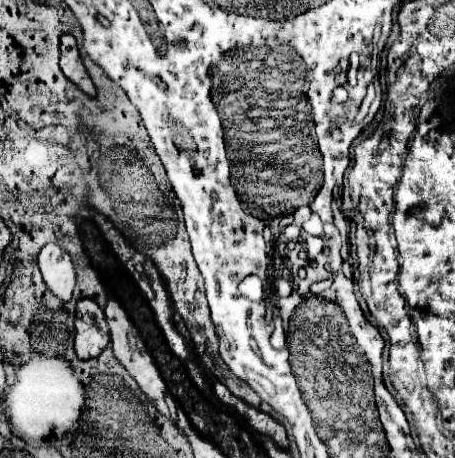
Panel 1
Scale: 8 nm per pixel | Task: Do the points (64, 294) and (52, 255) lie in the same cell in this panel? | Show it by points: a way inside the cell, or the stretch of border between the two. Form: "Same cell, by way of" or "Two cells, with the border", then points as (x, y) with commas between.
Same cell, by way of (60, 275)

